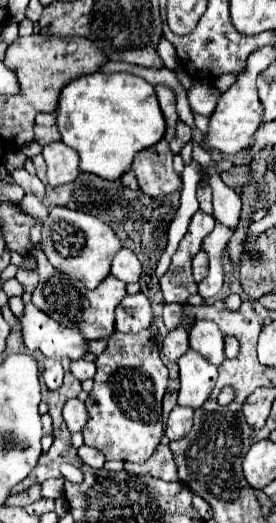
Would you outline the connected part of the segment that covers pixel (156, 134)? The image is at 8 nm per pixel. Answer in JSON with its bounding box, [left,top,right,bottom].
[56,73,166,181]

